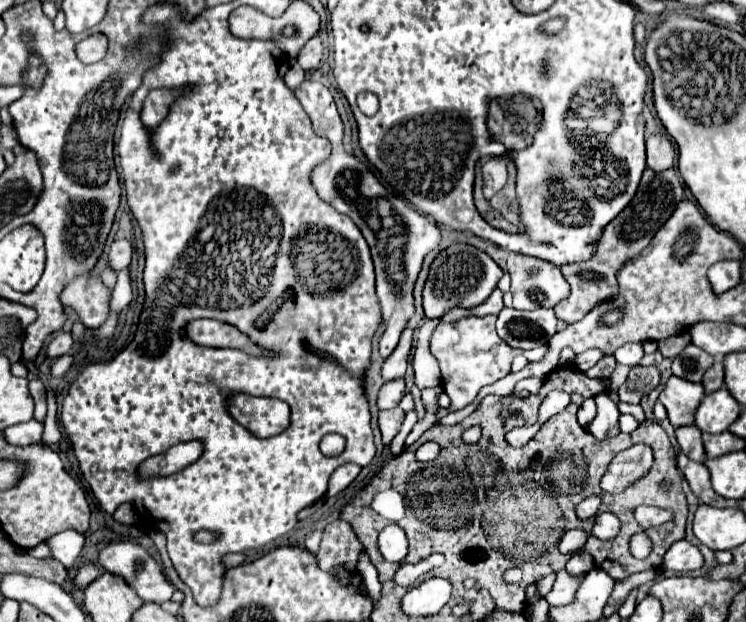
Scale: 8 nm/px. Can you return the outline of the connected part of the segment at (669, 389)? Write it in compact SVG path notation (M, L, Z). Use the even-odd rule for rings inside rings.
M672 376L666 382L658 400L666 406L672 426L682 428L682 426L694 426L694 410L700 406L702 398L704 398L702 384L694 384L684 378Z

